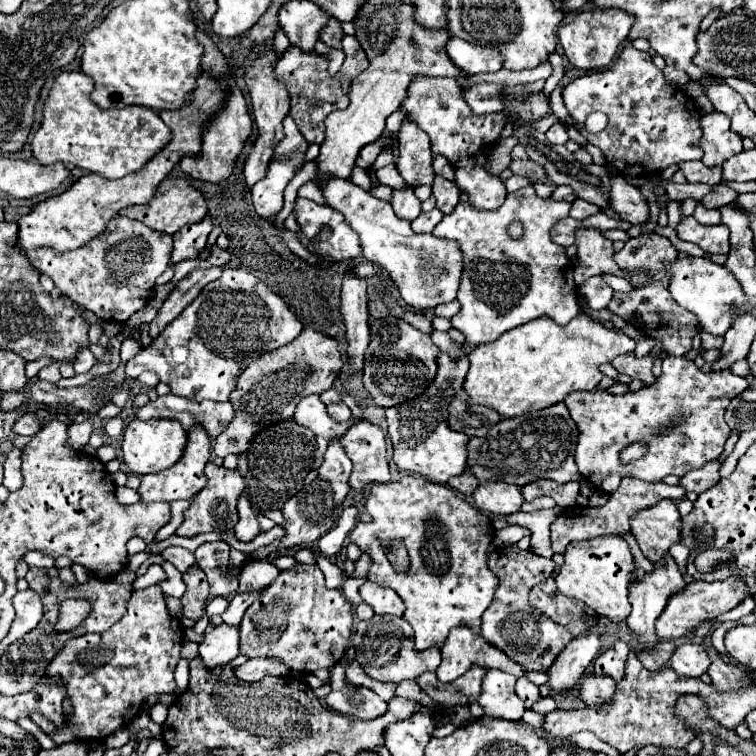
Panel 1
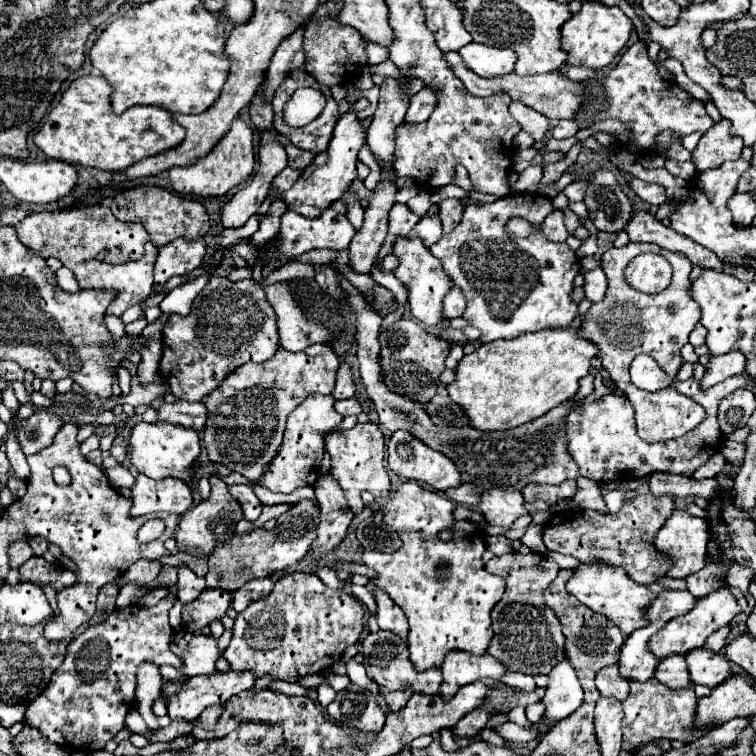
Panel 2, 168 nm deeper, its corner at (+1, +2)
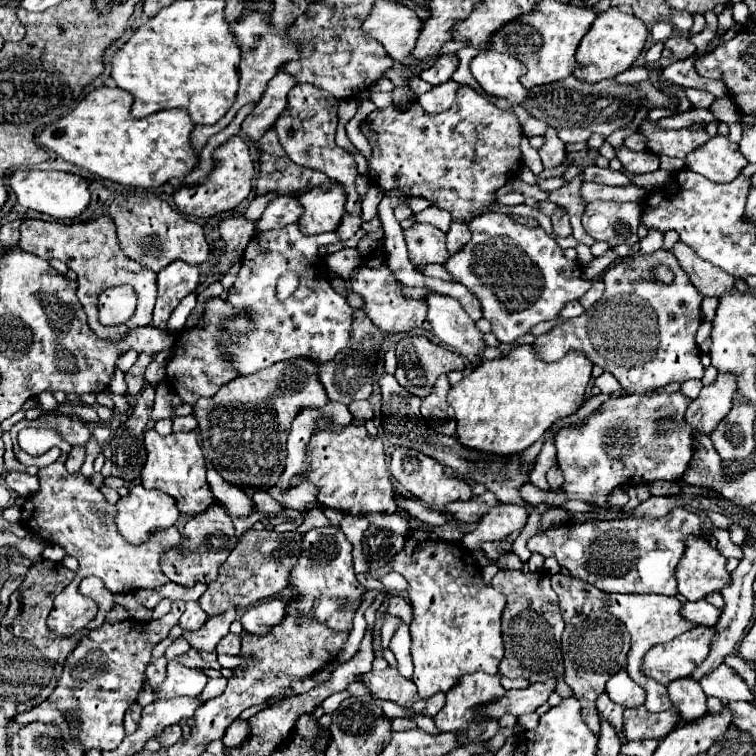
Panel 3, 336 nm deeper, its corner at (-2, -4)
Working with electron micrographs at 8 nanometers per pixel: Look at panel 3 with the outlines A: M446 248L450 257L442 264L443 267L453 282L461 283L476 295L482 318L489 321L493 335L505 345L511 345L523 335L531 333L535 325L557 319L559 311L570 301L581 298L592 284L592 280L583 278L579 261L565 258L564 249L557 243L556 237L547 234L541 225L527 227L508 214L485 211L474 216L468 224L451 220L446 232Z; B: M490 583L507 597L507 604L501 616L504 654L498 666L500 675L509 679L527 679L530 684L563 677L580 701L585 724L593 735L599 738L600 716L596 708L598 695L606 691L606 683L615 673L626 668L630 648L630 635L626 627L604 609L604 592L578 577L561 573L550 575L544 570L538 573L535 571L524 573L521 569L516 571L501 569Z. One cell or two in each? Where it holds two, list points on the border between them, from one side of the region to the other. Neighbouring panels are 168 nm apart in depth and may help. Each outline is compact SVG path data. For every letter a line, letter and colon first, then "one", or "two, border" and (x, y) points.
A: two, border (468, 224), (469, 240), (458, 250), (450, 254)
B: two, border (552, 575), (550, 584), (557, 595), (563, 621), (563, 676)

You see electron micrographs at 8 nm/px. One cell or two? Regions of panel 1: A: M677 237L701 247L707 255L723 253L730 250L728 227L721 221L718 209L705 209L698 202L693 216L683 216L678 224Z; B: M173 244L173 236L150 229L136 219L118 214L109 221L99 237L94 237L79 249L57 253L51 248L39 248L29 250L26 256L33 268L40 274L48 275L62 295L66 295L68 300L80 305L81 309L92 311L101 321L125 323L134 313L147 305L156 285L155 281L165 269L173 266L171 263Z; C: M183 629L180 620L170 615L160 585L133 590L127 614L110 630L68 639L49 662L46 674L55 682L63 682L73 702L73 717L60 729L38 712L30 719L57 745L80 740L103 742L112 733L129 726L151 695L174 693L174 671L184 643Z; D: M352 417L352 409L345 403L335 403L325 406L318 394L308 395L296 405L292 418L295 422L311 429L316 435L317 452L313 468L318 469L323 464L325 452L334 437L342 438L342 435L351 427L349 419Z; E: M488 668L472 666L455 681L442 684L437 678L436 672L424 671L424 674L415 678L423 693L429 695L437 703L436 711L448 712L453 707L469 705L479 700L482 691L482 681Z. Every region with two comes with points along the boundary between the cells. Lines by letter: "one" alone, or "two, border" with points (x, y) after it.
A: two, border (691, 216), (706, 225), (721, 223)
B: one
C: one
D: two, border (326, 406), (326, 412), (334, 420), (348, 421)
E: one

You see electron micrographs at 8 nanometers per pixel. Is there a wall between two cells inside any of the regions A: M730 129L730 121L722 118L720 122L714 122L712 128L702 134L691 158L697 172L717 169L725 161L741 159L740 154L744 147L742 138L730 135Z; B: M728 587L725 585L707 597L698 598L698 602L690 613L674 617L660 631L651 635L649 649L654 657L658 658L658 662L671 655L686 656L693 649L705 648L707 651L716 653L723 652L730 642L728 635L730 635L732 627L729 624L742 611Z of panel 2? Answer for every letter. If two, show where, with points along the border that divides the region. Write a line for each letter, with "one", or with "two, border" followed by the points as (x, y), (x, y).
A: one
B: two, border (728, 624), (718, 628), (705, 641), (705, 647)

